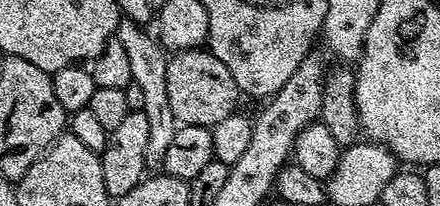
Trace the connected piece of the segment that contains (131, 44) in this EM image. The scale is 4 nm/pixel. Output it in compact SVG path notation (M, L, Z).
M122 17L121 21L117 23L115 36L119 40L119 44L123 44L123 49L127 51L133 82L139 84L139 89L143 92L141 111L145 113L147 120L151 123L145 165L149 168L157 168L167 156L167 147L171 144L179 123L175 112L171 112L171 100L167 97L167 64L170 55L160 41L150 31L149 35L145 30L148 29L142 23L132 22L130 18Z

